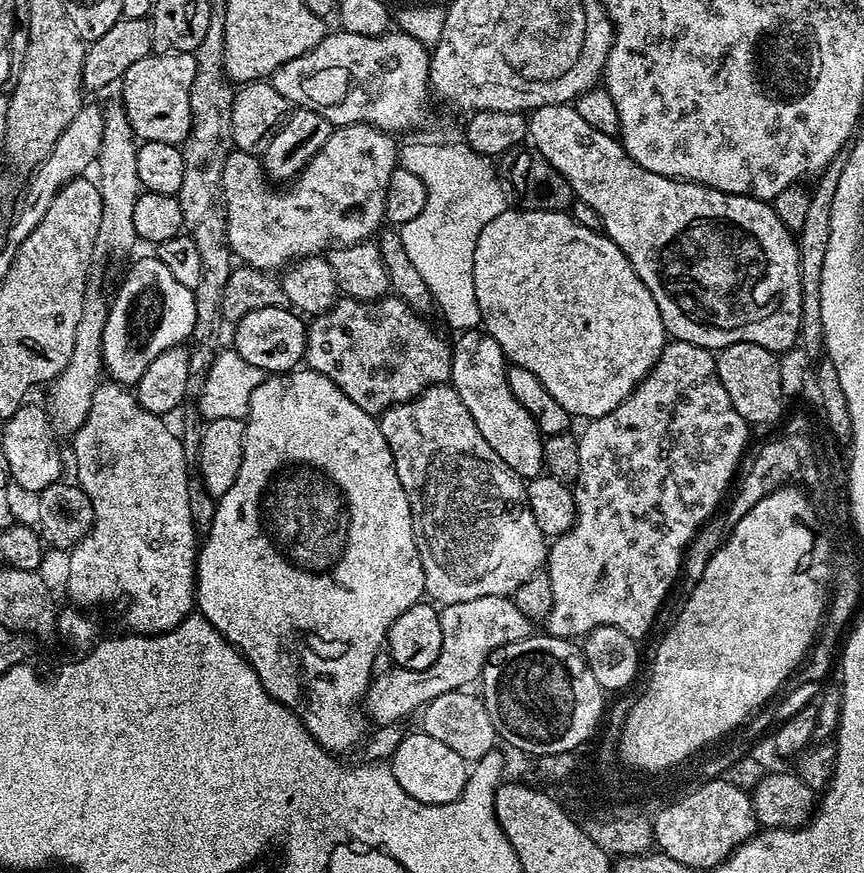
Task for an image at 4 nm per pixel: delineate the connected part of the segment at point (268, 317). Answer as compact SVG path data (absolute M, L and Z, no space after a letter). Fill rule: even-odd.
M266 306L262 310L250 310L250 314L231 329L231 347L246 358L250 366L258 366L265 374L287 374L303 361L306 350L308 324L299 319L303 320L291 307Z

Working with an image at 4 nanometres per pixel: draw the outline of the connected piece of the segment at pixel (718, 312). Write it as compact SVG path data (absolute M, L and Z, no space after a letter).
M551 104L533 108L528 116L528 134L531 147L540 152L542 158L546 158L546 162L550 162L550 166L554 166L554 170L558 170L562 178L566 178L566 182L570 182L573 197L586 202L586 206L591 206L598 213L598 218L602 218L604 235L609 236L620 247L622 254L626 254L630 266L634 266L646 290L654 294L654 302L658 302L658 314L662 314L664 331L672 340L690 342L694 346L702 346L709 350L719 350L734 342L754 342L758 346L766 346L766 350L777 354L786 353L797 347L800 340L800 319L802 318L799 246L797 237L784 225L782 218L778 218L778 214L769 201L759 200L753 196L730 194L717 188L708 188L705 184L693 184L690 180L671 180L662 174L654 174L638 166L638 162L634 162L634 158L626 154L624 145L617 137L602 134L602 130L594 130L594 126L588 125L583 120L582 114L578 114L578 110L572 104Z

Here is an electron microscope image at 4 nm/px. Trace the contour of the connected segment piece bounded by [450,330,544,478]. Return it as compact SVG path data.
M473 330L459 333L452 344L451 386L462 398L462 406L474 418L474 426L482 438L490 442L490 450L510 466L521 478L539 476L544 472L544 436L540 427L530 418L526 406L514 398L508 381L508 360L502 346L494 342L489 332Z

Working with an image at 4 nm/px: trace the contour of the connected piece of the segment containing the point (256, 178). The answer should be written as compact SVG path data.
M345 124L337 127L326 146L322 146L322 150L314 154L314 158L295 180L281 187L284 189L280 193L272 189L275 187L264 175L261 157L233 150L226 158L221 178L229 245L238 253L247 248L252 252L260 252L268 244L267 267L283 270L297 258L314 256L333 246L359 244L375 237L385 223L386 186L390 186L390 176L398 167L398 144L392 140L395 139L389 133L369 124Z

